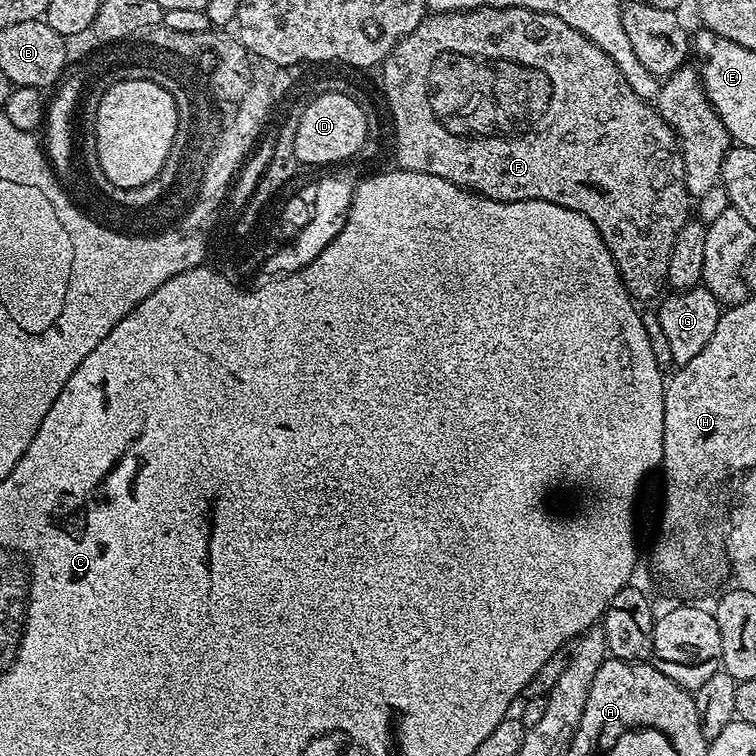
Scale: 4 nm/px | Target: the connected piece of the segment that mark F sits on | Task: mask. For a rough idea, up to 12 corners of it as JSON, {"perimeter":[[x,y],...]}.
{"perimeter":[[434,12],[379,72],[403,171],[594,222],[633,301],[676,131],[586,34]]}

